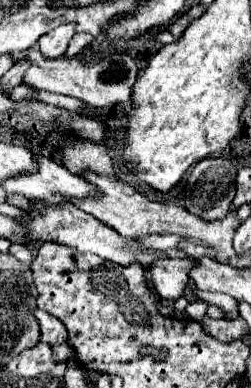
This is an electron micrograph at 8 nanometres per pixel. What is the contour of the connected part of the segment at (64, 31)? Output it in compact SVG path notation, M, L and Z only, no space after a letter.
M66 23L66 25L60 25L56 29L52 29L50 33L42 35L38 39L38 49L42 55L46 55L48 59L56 59L56 57L62 57L66 53L66 47L70 43L70 39L74 37L76 33L76 27L74 23Z

